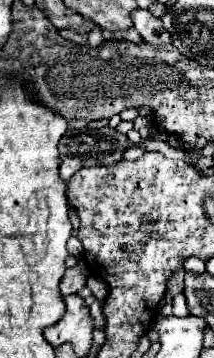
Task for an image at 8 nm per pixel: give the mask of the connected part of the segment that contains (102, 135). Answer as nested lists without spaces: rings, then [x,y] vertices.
[[[112,127],[68,129],[60,141],[60,177],[68,181],[78,169],[94,165],[114,165],[130,149],[126,135]]]

